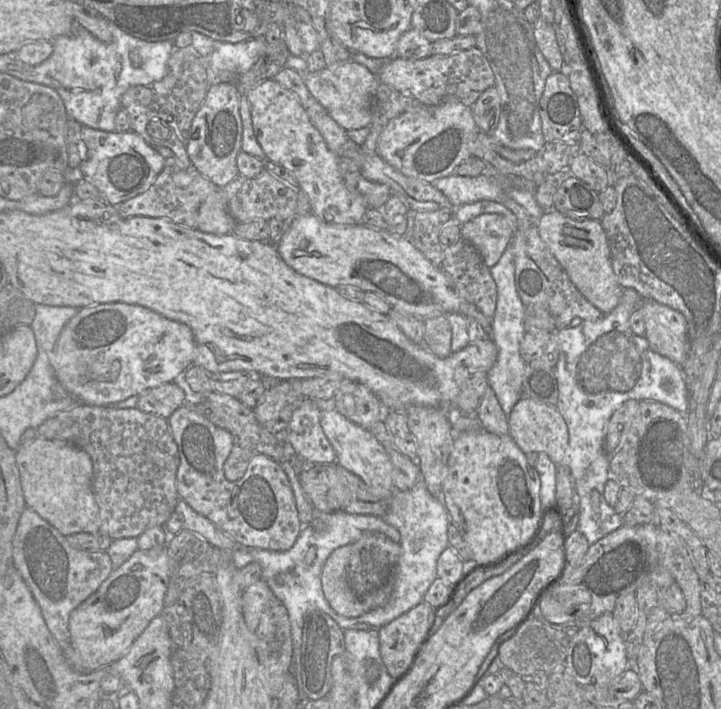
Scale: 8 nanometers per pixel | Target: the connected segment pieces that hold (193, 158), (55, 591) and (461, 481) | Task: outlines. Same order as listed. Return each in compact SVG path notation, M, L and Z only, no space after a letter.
M233 83L210 85L193 118L190 136L185 142L188 158L194 168L218 188L223 188L239 174L236 165L242 139L239 99L239 91Z
M26 507L19 519L13 541L12 541L12 564L13 567L16 568L16 570L20 573L23 580L27 584L28 588L30 589L33 597L35 598L36 602L38 603L41 613L43 615L43 618L45 620L45 623L51 632L52 636L54 637L55 641L59 645L59 647L62 649L63 653L65 654L65 651L70 646L70 632L69 632L69 617L71 612L77 608L80 604L82 604L91 594L93 594L101 585L101 583L106 580L109 575L113 571L112 567L112 561L107 553L107 551L85 551L80 550L72 547L69 542L66 539L66 536L61 534L55 527L53 527L50 523L48 523L46 520L44 520L39 514L37 514L34 510L32 510L29 507Z
M484 429L456 435L442 483L441 501L471 551L472 564L495 561L526 544L534 536L543 513L539 475L529 464L527 455L509 435L499 436Z

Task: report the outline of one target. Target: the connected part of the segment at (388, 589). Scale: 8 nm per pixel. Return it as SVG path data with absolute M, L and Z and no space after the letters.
M352 544L335 549L327 558L321 573L321 584L326 600L341 616L354 618L384 606L393 592L395 568L386 582L365 598L358 598L347 581L347 565Z

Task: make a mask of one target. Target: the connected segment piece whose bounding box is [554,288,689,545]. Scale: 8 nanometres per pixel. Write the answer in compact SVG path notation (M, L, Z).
M623 288L622 296L618 305L609 313L603 314L599 319L595 321L582 321L578 326L569 326L562 330L556 331L556 340L559 350L558 361L554 367L554 374L558 384L558 401L556 408L559 413L563 416L569 434L568 449L565 455L562 465L568 466L570 469L571 476L574 482L574 490L579 499L579 517L577 523L577 531L582 533L587 539L588 543L594 544L604 536L618 530L623 526L623 521L621 515L617 514L612 507L610 507L604 497L604 486L609 479L609 458L606 453L604 453L604 438L607 432L608 422L612 414L625 402L628 400L654 400L666 404L682 414L686 414L689 409L689 389L687 387L685 375L681 369L681 366L673 362L671 359L653 351L645 336L639 336L635 334L629 324L629 318L632 312L641 304L643 298L639 293L631 288Z

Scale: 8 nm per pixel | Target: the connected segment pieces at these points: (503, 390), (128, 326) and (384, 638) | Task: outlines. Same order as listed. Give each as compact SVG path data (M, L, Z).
M511 242L499 261L490 267L490 273L497 287L497 301L495 312L491 319L490 339L497 347L498 356L495 364L487 373L487 381L507 417L515 404L523 397L523 375L526 365L520 355L520 346L524 338L524 305L515 287Z
M112 302L79 309L65 324L52 354L55 375L80 403L112 406L161 384L181 379L195 359L191 328L147 307Z
M423 601L378 629L381 660L393 679L400 679L410 669L417 653L428 637L434 622L436 609Z

